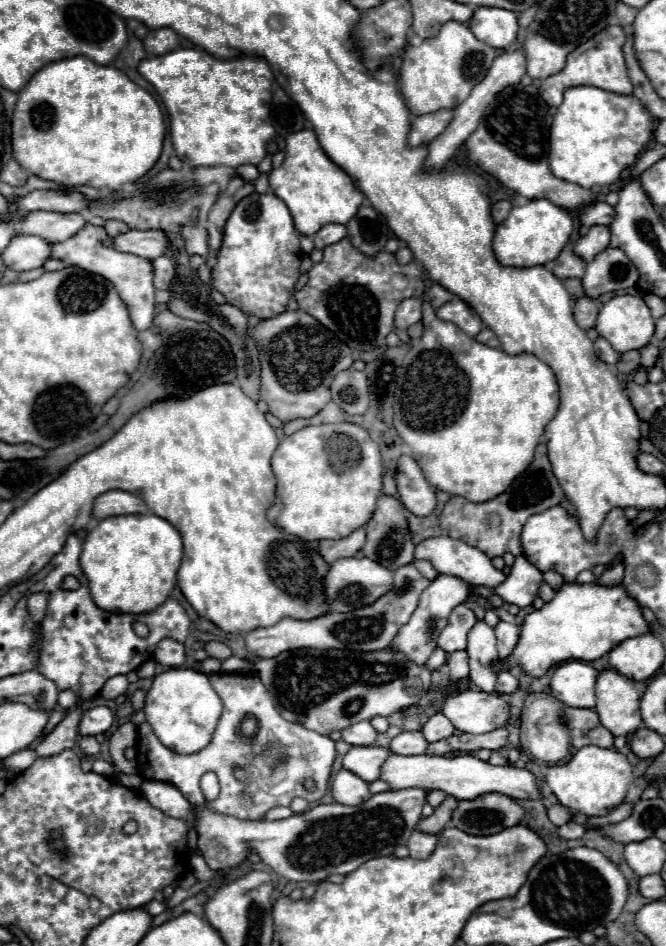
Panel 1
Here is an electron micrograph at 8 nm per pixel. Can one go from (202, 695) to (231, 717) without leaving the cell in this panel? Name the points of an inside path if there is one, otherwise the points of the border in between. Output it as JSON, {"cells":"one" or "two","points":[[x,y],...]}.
{"cells":"two","points":[[190,755],[200,752],[210,743],[223,712],[222,699],[212,688],[209,675]]}

